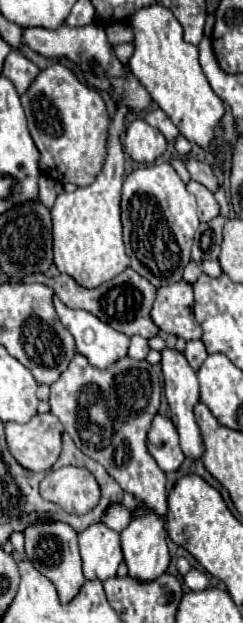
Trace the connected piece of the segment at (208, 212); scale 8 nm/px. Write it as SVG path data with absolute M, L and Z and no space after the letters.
M191 180L187 184L187 190L197 198L201 222L207 222L207 220L211 220L211 218L215 218L219 214L219 204L213 198L213 192L211 190L207 190L205 186L199 186L199 182L195 182L195 180Z

